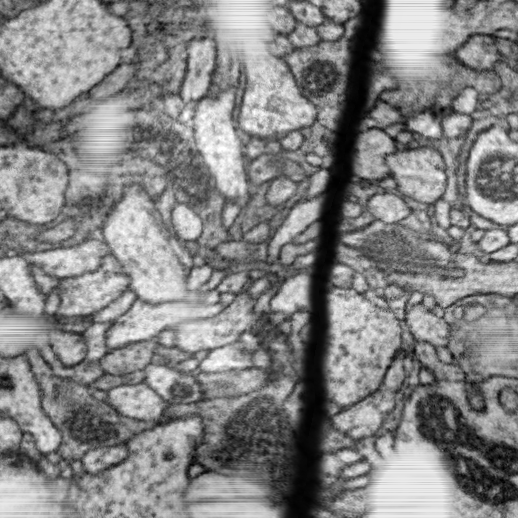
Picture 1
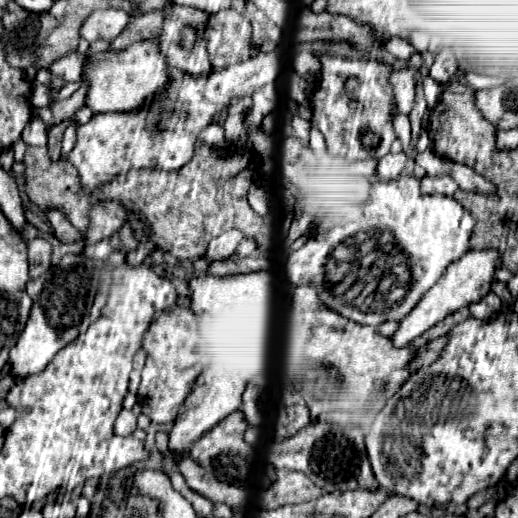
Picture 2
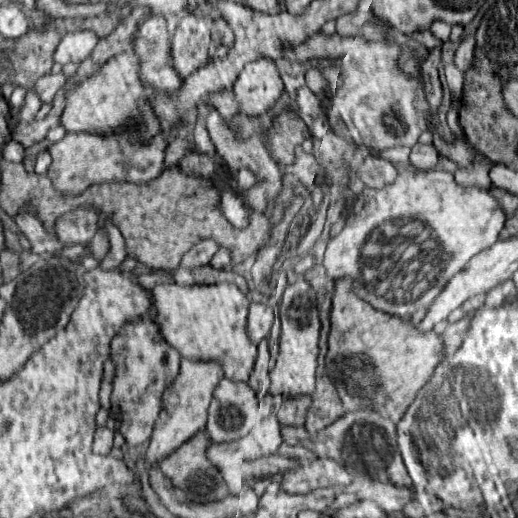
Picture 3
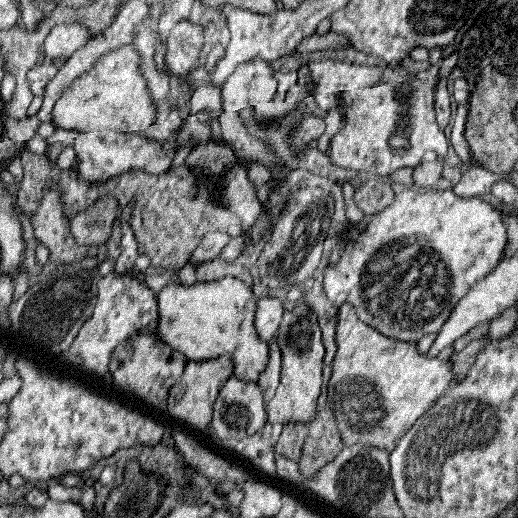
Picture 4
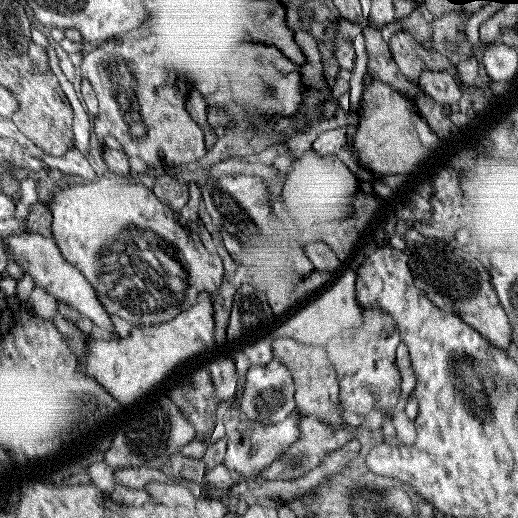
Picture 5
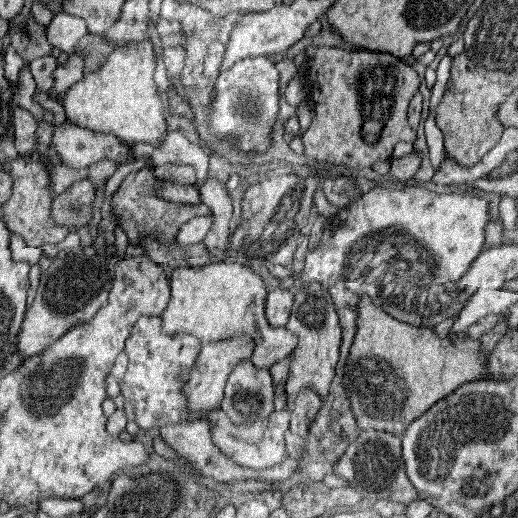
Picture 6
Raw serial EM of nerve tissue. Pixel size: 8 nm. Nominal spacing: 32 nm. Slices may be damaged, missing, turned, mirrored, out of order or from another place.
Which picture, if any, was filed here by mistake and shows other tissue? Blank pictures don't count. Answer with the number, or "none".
1

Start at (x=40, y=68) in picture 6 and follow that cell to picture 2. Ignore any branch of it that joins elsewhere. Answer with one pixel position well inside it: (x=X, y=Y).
(x=70, y=69)

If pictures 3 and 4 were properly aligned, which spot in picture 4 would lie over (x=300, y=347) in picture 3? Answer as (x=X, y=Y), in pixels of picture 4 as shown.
(x=301, y=374)

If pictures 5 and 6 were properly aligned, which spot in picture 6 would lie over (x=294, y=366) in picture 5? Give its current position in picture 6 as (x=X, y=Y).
(x=228, y=365)

